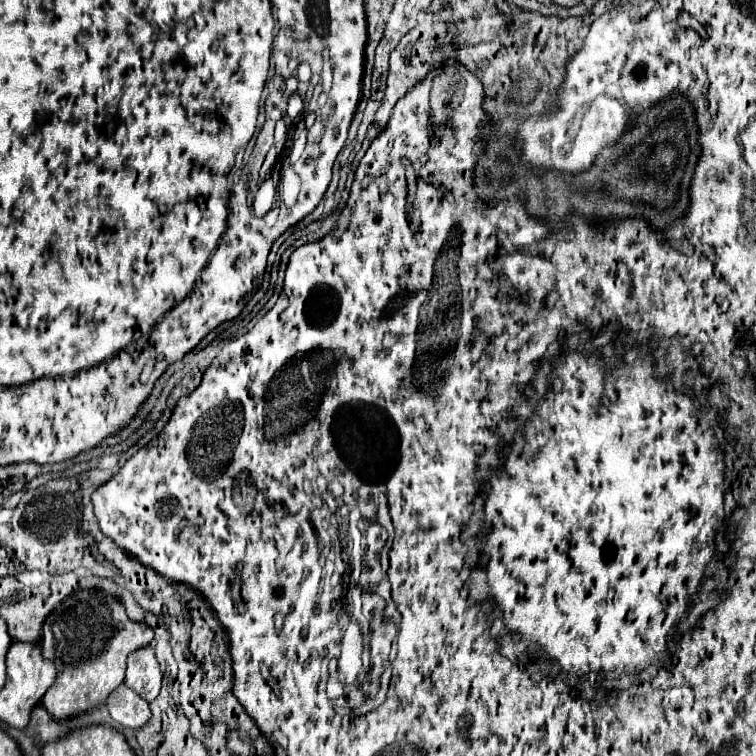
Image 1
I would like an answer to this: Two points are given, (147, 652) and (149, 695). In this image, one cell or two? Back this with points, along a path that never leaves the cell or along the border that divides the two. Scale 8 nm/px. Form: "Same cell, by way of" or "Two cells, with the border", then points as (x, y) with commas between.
Same cell, by way of (154, 692)

